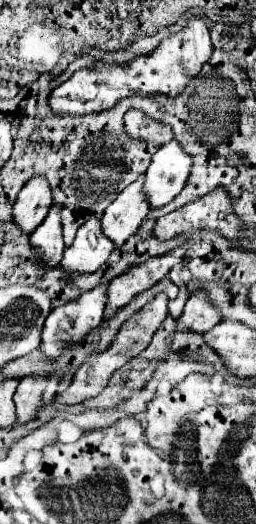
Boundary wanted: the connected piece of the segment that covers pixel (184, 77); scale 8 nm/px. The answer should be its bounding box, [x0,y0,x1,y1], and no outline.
[48,17,212,115]

